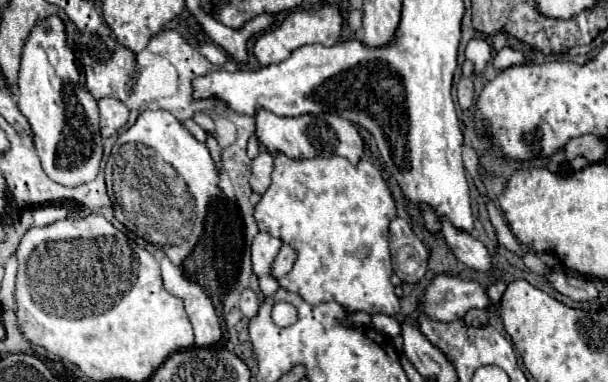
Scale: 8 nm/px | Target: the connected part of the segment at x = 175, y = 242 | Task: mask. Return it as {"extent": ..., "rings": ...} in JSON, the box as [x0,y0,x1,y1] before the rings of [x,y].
{"extent":[106,111,220,267],"rings":[[[142,111],[136,119],[136,123],[124,131],[108,157],[106,163],[106,187],[108,195],[112,199],[114,217],[132,233],[142,237],[146,243],[158,245],[164,249],[168,259],[180,267],[184,259],[192,253],[192,249],[198,245],[202,233],[204,233],[204,221],[208,207],[220,199],[220,175],[214,159],[208,153],[208,147],[198,143],[184,125],[168,111]]]}

